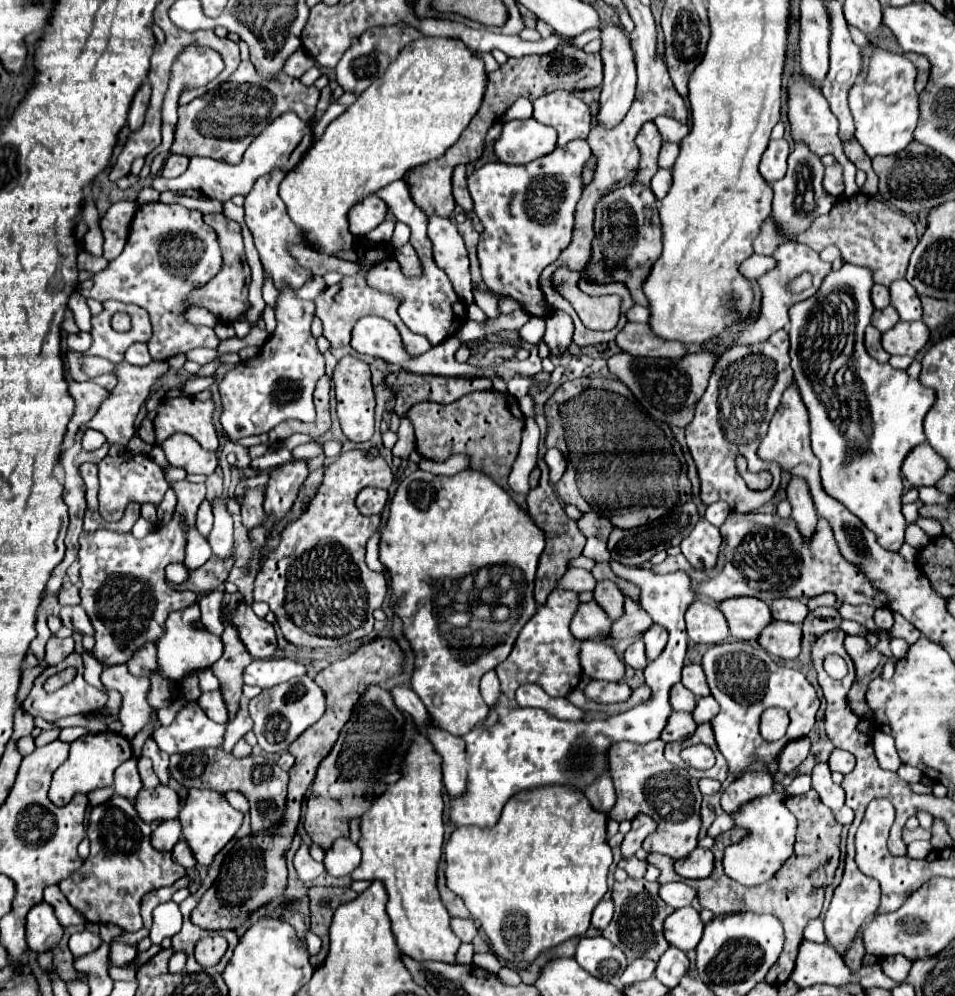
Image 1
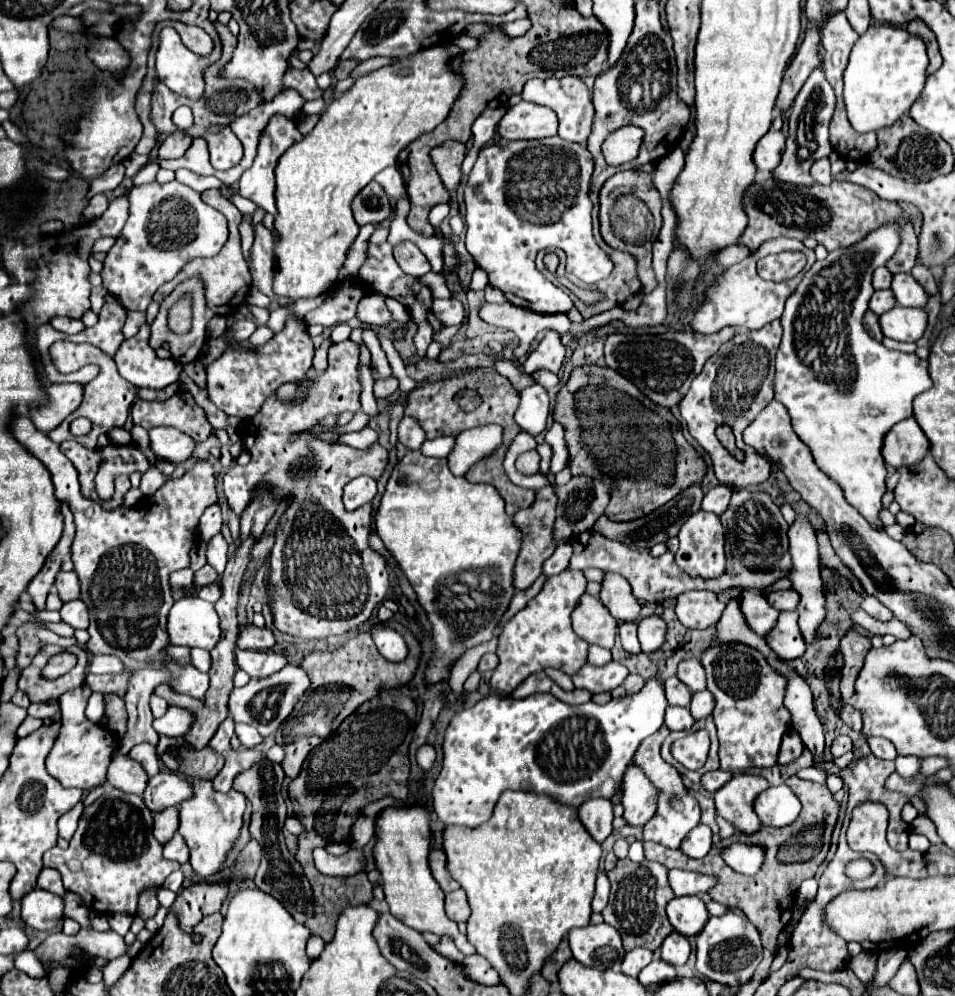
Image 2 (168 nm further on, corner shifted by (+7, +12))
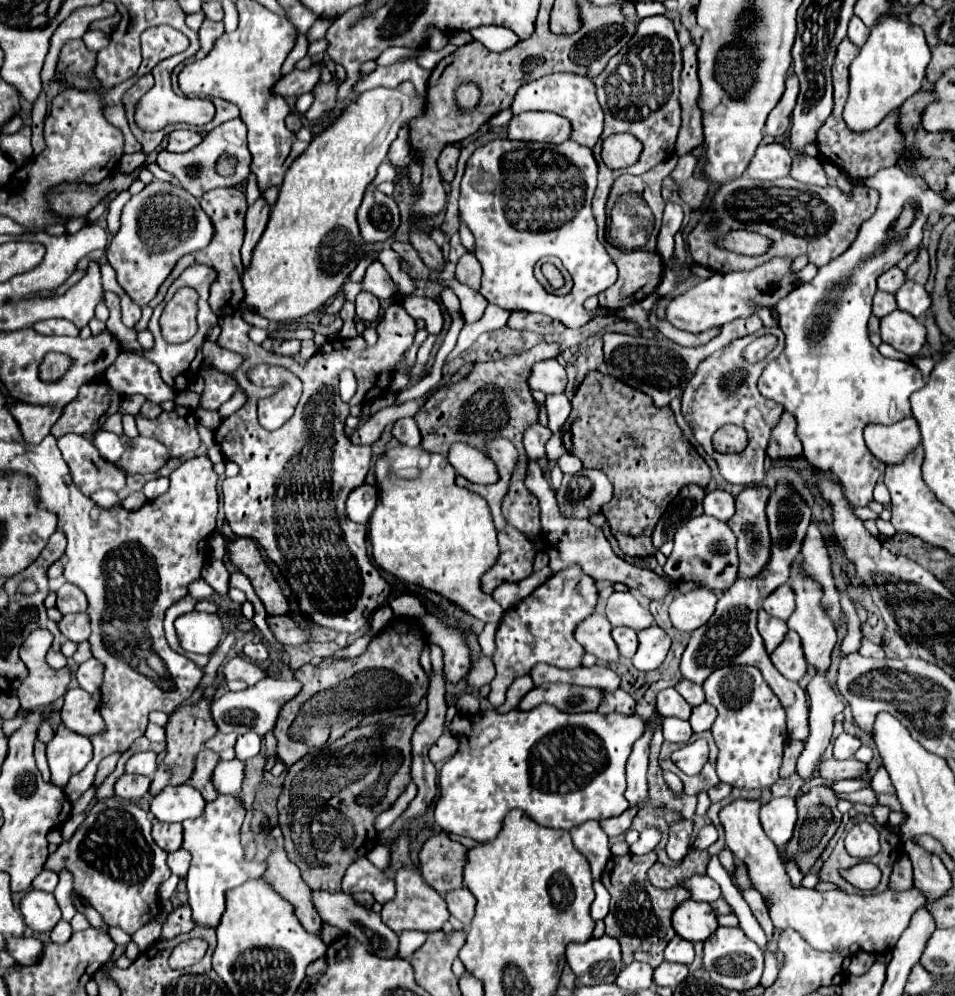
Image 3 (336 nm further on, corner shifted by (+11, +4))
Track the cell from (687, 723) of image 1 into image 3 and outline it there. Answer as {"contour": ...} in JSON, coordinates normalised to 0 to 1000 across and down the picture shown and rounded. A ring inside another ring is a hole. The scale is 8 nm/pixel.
{"contour":[[[697,720],[693,726],[693,736],[695,736],[697,744],[720,746],[720,742],[725,738],[725,730],[720,724],[712,724],[708,720]]]}

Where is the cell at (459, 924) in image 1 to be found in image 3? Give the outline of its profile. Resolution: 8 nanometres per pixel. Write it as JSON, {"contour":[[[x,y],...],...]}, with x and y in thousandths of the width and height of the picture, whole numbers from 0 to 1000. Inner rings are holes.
{"contour":[[[484,891],[484,893],[477,893],[477,897],[469,897],[469,899],[467,899],[467,907],[469,907],[469,915],[471,915],[477,923],[482,923],[488,931],[494,927],[498,901],[492,897],[492,893]]]}

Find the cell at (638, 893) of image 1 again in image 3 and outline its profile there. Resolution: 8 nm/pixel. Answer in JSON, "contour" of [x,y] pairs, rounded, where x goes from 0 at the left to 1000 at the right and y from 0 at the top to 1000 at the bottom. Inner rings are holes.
{"contour":[[[687,856],[679,858],[649,858],[649,860],[639,860],[632,877],[630,877],[630,887],[641,899],[639,905],[639,917],[635,919],[635,939],[645,941],[651,949],[651,959],[653,967],[664,967],[672,965],[679,967],[683,973],[687,973],[695,965],[695,953],[699,945],[708,939],[704,933],[704,917],[706,913],[720,903],[720,893],[716,891],[704,891],[704,893],[687,893],[681,891],[676,883],[676,874],[689,864]]]}

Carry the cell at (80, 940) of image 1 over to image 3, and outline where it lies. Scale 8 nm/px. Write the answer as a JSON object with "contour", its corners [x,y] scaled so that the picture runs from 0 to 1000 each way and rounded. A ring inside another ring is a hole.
{"contour":[[[61,925],[61,929],[59,929],[59,931],[54,933],[54,937],[52,937],[52,943],[54,943],[57,947],[69,947],[69,945],[73,943],[73,939],[75,939],[73,927]]]}

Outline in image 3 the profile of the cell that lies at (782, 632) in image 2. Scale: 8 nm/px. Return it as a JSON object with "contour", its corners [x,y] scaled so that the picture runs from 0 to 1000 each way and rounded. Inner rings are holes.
{"contour":[[[825,634],[821,644],[806,658],[810,670],[827,684],[838,684],[844,678],[846,666],[840,656],[838,640],[834,634]]]}

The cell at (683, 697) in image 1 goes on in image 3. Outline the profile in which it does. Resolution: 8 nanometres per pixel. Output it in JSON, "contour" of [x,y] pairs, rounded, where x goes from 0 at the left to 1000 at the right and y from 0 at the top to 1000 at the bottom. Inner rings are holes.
{"contour":[[[695,692],[689,696],[687,702],[687,710],[691,714],[691,718],[695,720],[710,720],[710,722],[720,722],[725,716],[725,710],[718,706],[718,702],[706,692]]]}

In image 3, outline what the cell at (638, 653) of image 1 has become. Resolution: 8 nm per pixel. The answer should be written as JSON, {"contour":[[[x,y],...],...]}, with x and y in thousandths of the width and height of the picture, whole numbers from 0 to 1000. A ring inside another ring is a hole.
{"contour":[[[643,630],[641,632],[641,642],[647,648],[647,654],[651,660],[662,662],[668,650],[668,642],[666,642],[666,634],[660,630]]]}

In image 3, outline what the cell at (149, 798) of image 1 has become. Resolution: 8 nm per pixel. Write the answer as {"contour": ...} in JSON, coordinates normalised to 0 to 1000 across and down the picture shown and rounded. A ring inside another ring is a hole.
{"contour":[[[200,786],[174,790],[157,804],[157,814],[165,824],[174,826],[191,826],[193,822],[203,822],[214,816],[214,800]]]}

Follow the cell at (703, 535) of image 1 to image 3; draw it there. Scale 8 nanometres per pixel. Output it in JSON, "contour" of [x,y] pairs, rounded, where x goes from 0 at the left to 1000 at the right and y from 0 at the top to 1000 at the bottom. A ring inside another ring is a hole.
{"contour":[[[733,517],[714,527],[706,537],[706,551],[695,567],[695,575],[704,583],[725,583],[739,591],[760,593],[773,581],[773,555],[771,555],[771,537],[766,531],[750,519]]]}

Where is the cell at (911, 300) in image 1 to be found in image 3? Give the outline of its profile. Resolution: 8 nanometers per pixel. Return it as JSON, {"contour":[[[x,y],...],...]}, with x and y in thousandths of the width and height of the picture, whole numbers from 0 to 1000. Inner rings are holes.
{"contour":[[[949,282],[940,292],[938,292],[938,302],[940,302],[940,308],[947,310],[949,314],[957,316],[957,318],[963,318],[965,314],[970,314],[976,306],[976,300],[974,296],[970,294],[968,286],[959,286],[955,282]]]}

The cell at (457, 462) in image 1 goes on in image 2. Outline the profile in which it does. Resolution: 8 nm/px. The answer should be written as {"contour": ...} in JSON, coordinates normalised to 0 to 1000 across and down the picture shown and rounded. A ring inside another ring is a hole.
{"contour":[[[507,427],[484,433],[467,459],[469,469],[475,477],[486,477],[498,463],[511,459],[526,443],[524,427]]]}

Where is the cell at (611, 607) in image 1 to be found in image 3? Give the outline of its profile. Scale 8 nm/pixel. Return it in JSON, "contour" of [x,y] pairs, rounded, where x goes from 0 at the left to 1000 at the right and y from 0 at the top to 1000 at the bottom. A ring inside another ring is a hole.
{"contour":[[[643,595],[635,607],[637,623],[647,630],[662,630],[666,634],[685,628],[685,619],[676,607],[672,607],[662,595]]]}

